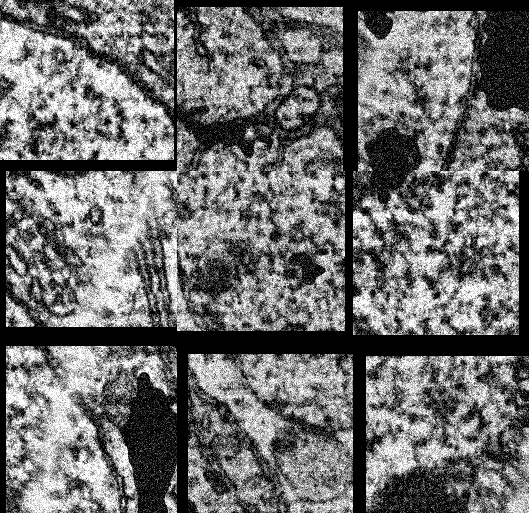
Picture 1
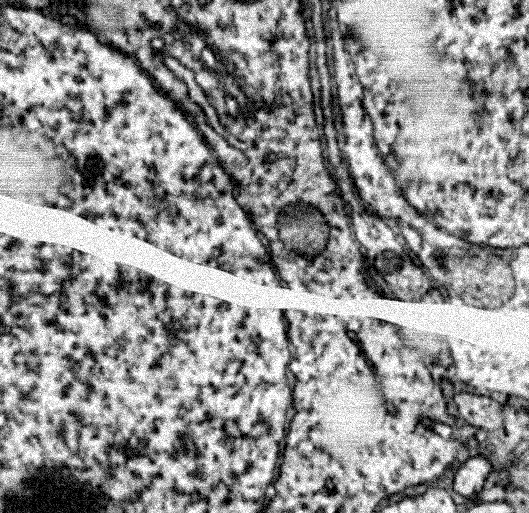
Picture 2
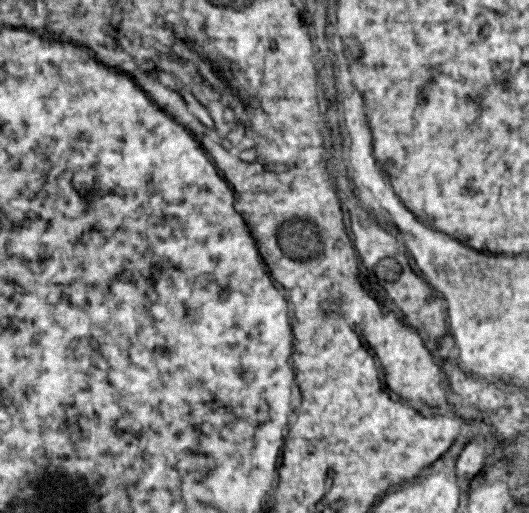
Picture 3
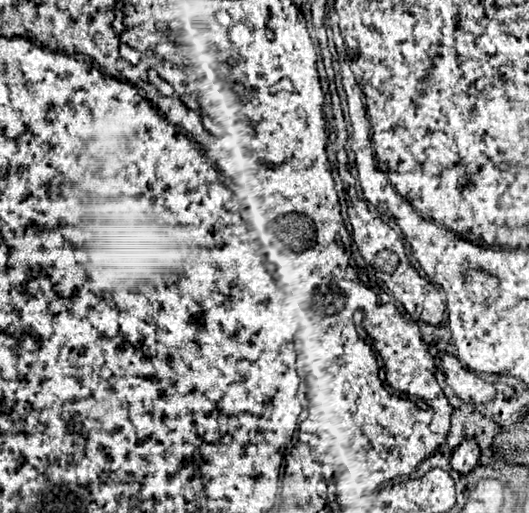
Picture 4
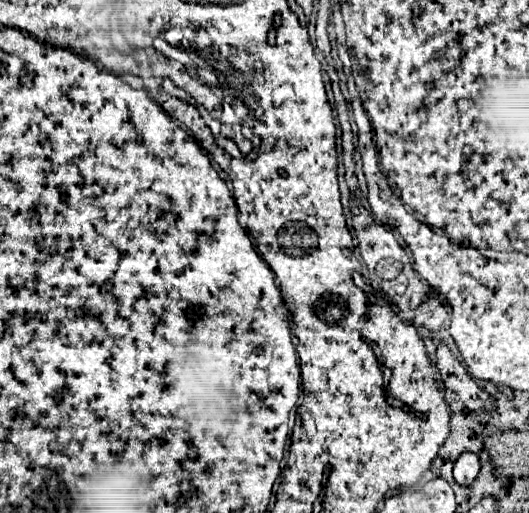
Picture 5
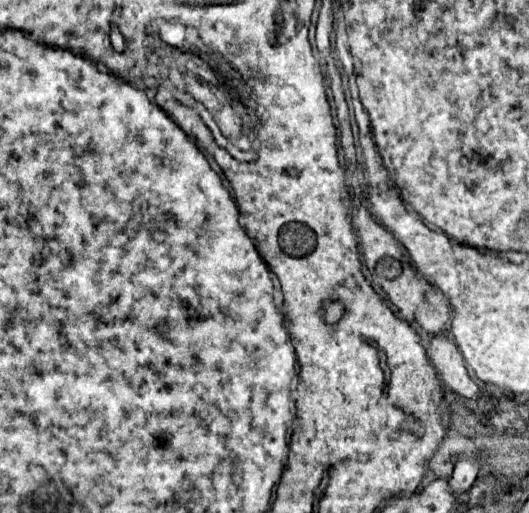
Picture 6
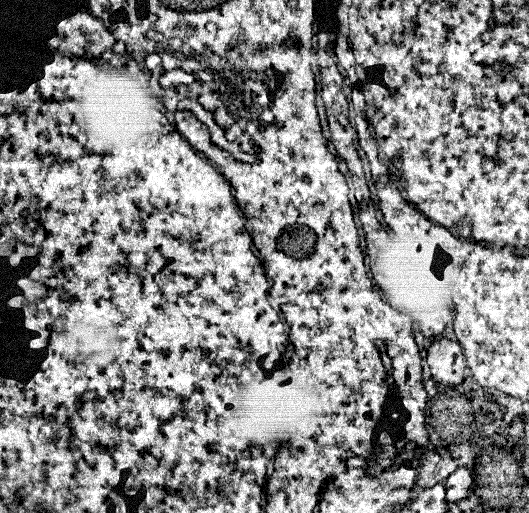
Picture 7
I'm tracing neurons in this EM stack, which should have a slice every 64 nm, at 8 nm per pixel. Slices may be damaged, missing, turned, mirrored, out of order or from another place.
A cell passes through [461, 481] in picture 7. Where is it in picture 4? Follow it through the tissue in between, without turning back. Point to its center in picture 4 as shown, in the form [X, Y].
[466, 457]

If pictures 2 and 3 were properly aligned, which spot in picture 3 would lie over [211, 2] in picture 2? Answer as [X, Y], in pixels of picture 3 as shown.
[208, 15]

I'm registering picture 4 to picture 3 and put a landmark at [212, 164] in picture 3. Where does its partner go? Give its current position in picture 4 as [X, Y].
[216, 172]

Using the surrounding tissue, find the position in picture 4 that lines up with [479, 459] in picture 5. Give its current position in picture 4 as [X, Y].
[477, 451]

